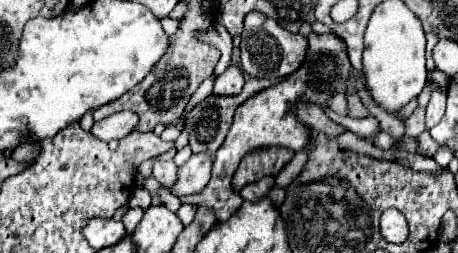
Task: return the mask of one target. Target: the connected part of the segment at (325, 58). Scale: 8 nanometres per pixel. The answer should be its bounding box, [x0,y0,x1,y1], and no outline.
[180,33,352,221]

